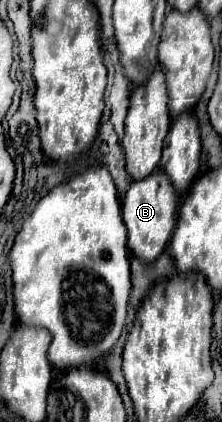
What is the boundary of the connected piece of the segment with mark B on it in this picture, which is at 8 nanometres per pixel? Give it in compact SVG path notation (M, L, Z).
M156 168L146 178L134 180L130 184L122 202L122 220L128 230L128 246L140 260L152 262L164 250L176 224L176 204L178 204L178 194L172 188L168 176L160 168Z

